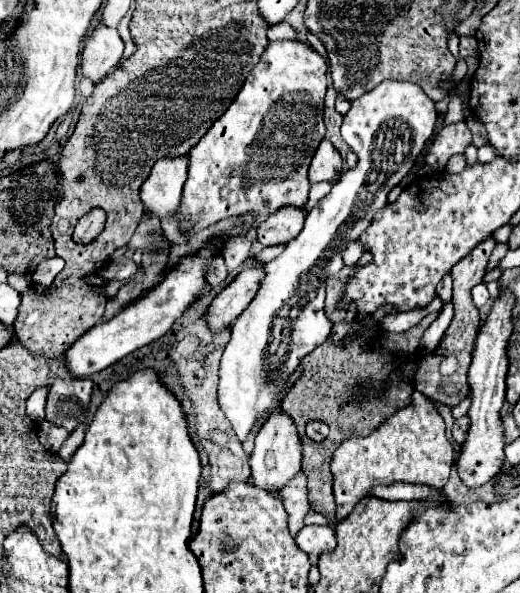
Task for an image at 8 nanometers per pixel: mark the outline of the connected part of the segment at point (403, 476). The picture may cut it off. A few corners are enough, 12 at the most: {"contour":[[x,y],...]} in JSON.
{"contour":[[413,392],[331,460],[337,520],[373,486],[447,484],[455,450]]}

